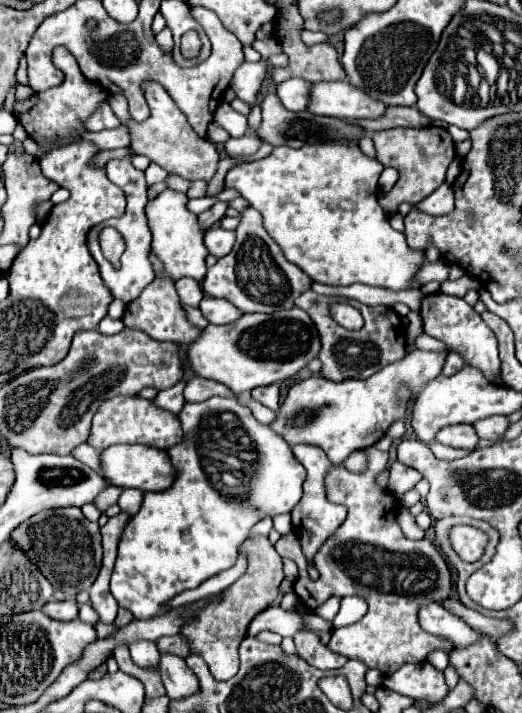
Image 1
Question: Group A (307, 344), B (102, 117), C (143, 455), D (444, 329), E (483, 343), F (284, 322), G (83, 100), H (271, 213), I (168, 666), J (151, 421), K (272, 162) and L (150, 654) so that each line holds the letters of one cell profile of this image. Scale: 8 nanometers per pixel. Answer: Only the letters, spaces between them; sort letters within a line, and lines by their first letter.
A F
B
C
D E
G
H K
I
J
L

